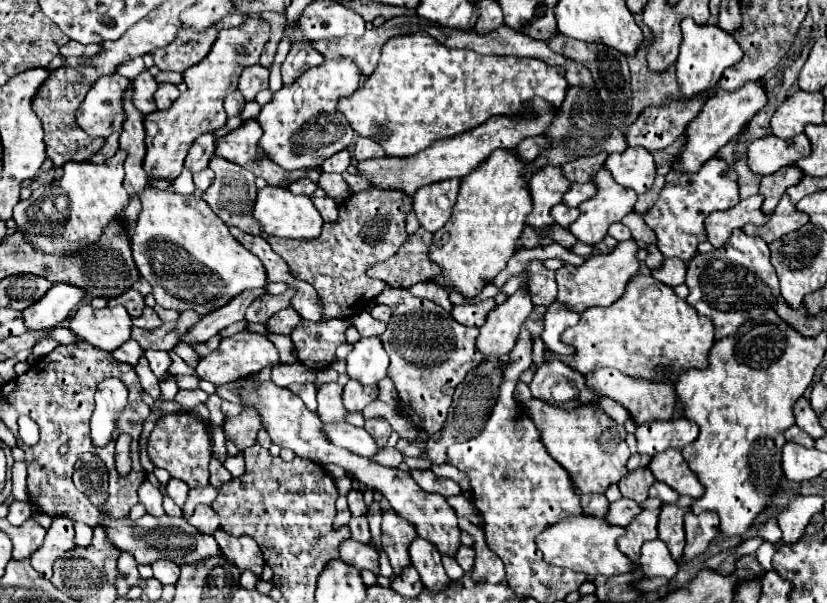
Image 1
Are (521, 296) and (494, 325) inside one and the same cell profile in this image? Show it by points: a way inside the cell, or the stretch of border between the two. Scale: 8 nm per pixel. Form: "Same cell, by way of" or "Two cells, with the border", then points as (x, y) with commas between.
Same cell, by way of (507, 314)

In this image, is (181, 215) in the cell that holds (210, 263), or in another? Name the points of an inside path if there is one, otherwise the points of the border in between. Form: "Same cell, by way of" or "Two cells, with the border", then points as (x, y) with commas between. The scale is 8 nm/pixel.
Same cell, by way of (187, 231)

